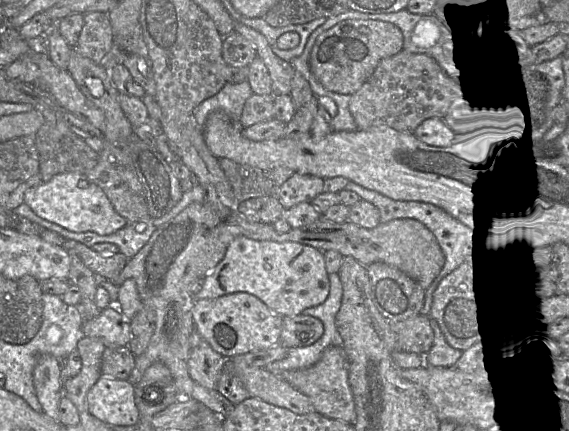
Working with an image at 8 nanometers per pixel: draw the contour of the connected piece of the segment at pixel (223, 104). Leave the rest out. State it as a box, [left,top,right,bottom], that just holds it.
[193,81,254,129]

